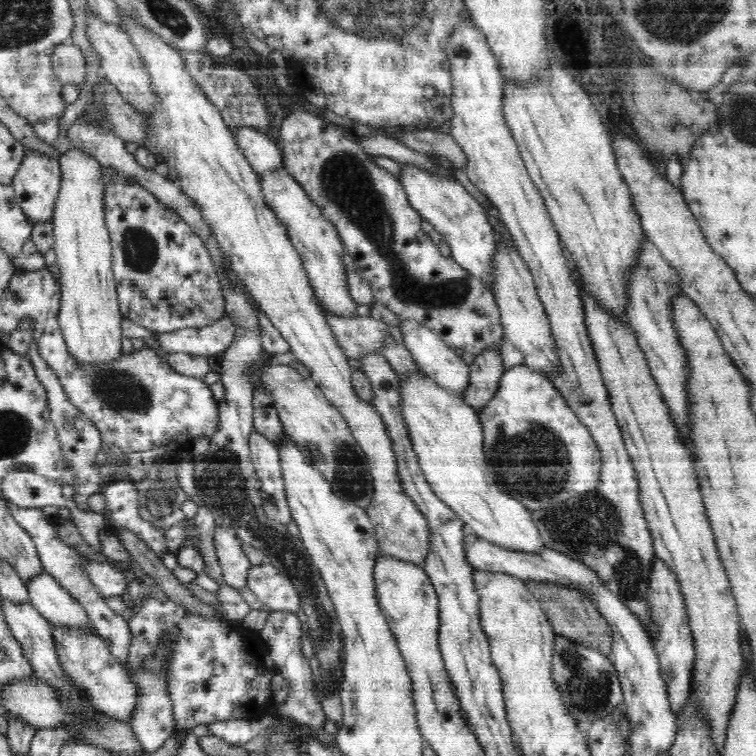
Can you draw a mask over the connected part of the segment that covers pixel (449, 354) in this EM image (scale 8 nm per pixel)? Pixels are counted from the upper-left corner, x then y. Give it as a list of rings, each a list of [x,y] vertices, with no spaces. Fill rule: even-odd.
[[[401,320],[401,333],[403,335],[403,344],[410,351],[414,361],[422,370],[424,376],[434,380],[436,384],[452,393],[456,393],[458,397],[463,398],[469,386],[469,365],[464,363],[462,357],[458,357],[449,345],[435,332],[429,328],[418,324],[412,320]]]

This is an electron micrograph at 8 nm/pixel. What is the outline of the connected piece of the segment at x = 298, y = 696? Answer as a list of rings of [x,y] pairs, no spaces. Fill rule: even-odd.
[[[284,610],[271,611],[267,621],[261,630],[261,642],[269,651],[269,656],[280,673],[288,682],[290,692],[286,702],[280,706],[271,705],[267,714],[274,715],[277,718],[288,719],[294,723],[308,724],[310,728],[315,729],[314,736],[322,743],[324,748],[336,745],[336,739],[333,734],[326,733],[324,724],[326,724],[326,715],[320,704],[319,698],[313,693],[312,667],[314,663],[308,662],[302,653],[300,638],[302,638],[301,620],[297,613]]]

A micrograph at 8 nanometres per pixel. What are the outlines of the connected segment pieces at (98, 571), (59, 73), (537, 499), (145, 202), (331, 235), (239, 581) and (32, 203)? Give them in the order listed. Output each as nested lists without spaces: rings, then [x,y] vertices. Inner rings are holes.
[[[84,558],[80,567],[88,573],[94,587],[100,591],[102,596],[122,596],[128,588],[128,580],[126,580],[124,574],[110,565],[110,562],[108,564],[100,563]]]
[[[71,42],[58,44],[50,54],[51,67],[58,81],[81,86],[86,75],[86,58],[78,46]]]
[[[526,365],[506,369],[493,400],[479,410],[479,422],[485,439],[485,457],[495,482],[504,486],[504,492],[518,499],[530,511],[550,508],[558,500],[570,500],[598,488],[601,472],[600,450],[590,431],[572,412],[553,382]]]
[[[103,167],[102,184],[105,223],[112,245],[113,275],[123,318],[153,332],[163,333],[210,326],[225,316],[225,298],[210,251],[181,216],[162,204],[148,189],[138,183],[130,184],[126,176],[115,172],[112,167]]]
[[[276,168],[274,173],[260,175],[260,187],[264,199],[276,218],[286,227],[286,233],[302,257],[302,264],[315,295],[323,304],[325,312],[336,314],[340,318],[354,318],[358,303],[354,301],[348,289],[348,275],[342,259],[342,243],[336,227],[324,218],[323,212],[310,200],[304,189],[291,178],[284,168]]]
[[[224,526],[214,528],[214,547],[223,570],[223,582],[232,588],[246,588],[253,564],[241,547],[242,541]]]
[[[27,151],[10,185],[14,189],[14,200],[18,206],[21,206],[24,214],[31,222],[36,223],[52,221],[60,184],[61,168],[59,161],[37,151]]]

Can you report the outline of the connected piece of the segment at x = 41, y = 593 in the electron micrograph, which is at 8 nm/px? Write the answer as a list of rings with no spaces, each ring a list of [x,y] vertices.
[[[42,570],[26,584],[26,587],[28,587],[31,605],[52,626],[83,628],[83,630],[96,633],[85,608],[72,598],[52,575]]]

